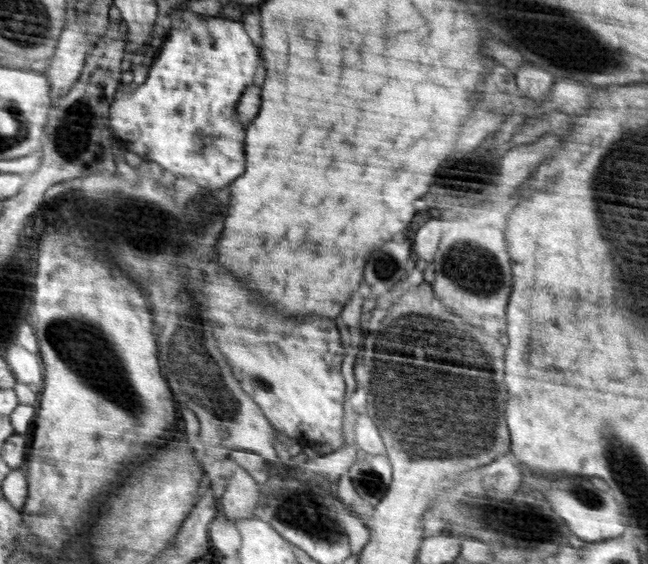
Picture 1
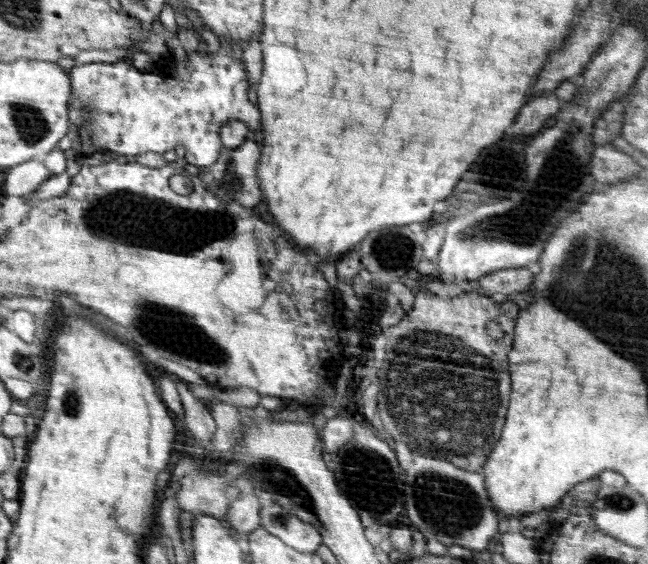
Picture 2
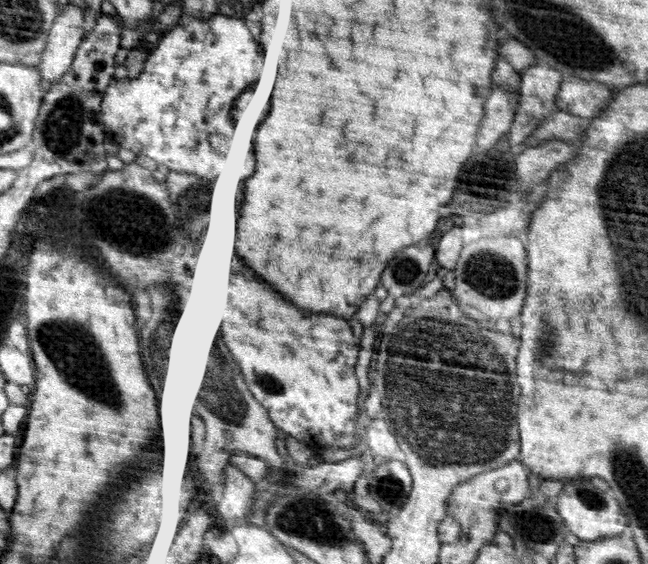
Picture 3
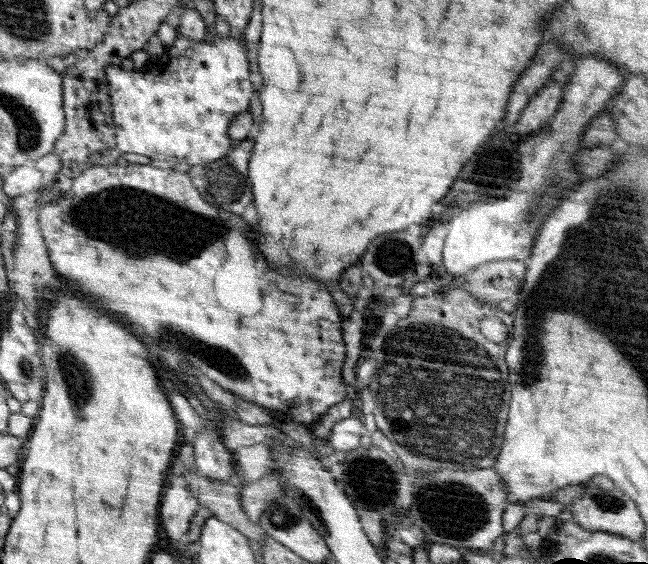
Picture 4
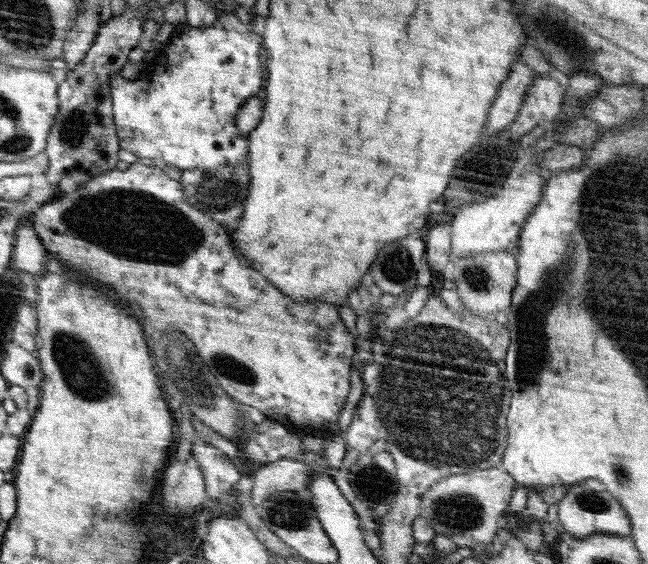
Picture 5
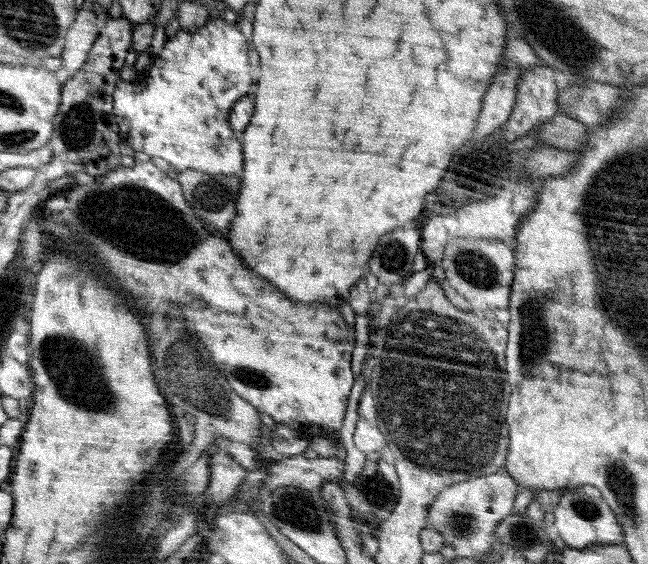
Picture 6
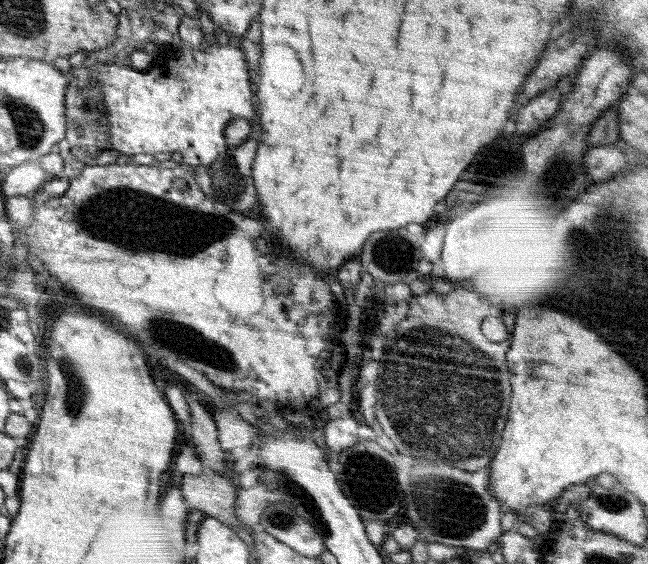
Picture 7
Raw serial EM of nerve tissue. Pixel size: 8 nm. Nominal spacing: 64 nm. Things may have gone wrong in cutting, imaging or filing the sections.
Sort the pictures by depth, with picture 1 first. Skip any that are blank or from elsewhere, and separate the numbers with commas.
1, 3, 6, 5, 4, 7, 2

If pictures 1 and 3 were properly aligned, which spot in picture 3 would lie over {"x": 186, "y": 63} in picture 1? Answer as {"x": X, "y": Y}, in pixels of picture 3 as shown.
{"x": 185, "y": 59}

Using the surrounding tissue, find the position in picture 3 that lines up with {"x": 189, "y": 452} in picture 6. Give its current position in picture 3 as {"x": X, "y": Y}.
{"x": 199, "y": 457}

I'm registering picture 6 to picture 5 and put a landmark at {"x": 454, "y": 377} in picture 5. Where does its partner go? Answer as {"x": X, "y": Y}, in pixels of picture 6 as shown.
{"x": 452, "y": 370}

